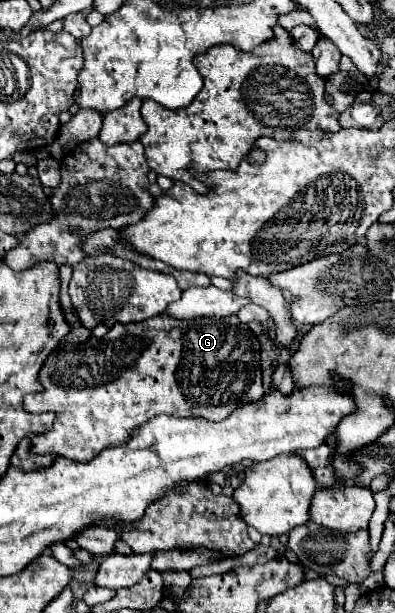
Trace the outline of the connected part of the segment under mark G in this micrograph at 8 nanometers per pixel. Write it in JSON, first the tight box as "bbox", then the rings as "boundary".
{"bbox":[23,315,265,461],"boundary":[[[157,315],[157,319],[145,319],[145,323],[117,323],[101,339],[91,337],[81,345],[59,345],[45,359],[39,371],[39,383],[43,391],[27,395],[23,407],[29,413],[53,411],[57,419],[51,431],[31,439],[29,451],[33,455],[55,455],[71,461],[91,461],[103,447],[125,441],[135,427],[155,415],[167,413],[221,421],[235,407],[257,401],[265,393],[261,385],[259,341],[237,315],[215,319],[199,317],[191,321]]]}

